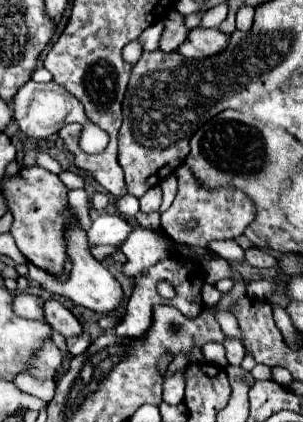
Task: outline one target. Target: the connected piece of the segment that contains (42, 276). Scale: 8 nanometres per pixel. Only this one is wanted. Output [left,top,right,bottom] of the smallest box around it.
[28,209,123,315]

